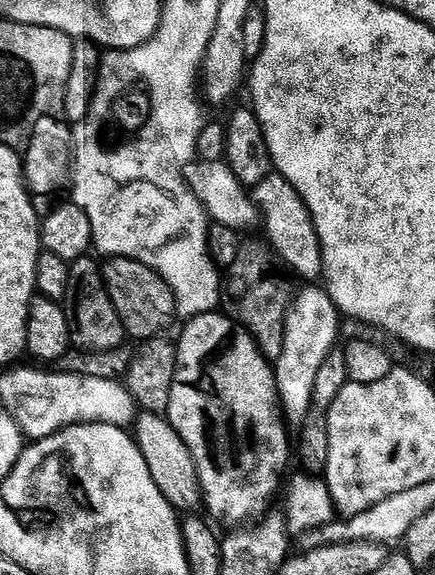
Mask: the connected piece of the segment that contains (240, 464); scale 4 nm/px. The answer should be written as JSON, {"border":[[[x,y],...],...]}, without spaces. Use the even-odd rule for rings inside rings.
{"border":[[[214,311],[211,313],[204,313],[199,317],[186,320],[184,325],[185,330],[182,331],[181,338],[176,338],[175,341],[177,347],[177,371],[176,379],[173,381],[171,403],[169,404],[167,420],[169,424],[172,425],[173,430],[181,436],[183,443],[187,443],[191,455],[196,459],[197,474],[201,480],[201,492],[203,494],[204,506],[207,509],[209,507],[210,511],[213,512],[219,520],[230,521],[233,527],[237,527],[242,523],[249,523],[254,519],[260,518],[262,514],[270,508],[270,506],[268,507],[269,500],[276,495],[277,488],[279,488],[279,490],[282,488],[283,478],[286,476],[285,468],[289,465],[289,437],[285,434],[286,422],[283,420],[283,410],[279,404],[275,373],[271,368],[270,362],[266,361],[264,355],[259,351],[259,347],[253,341],[253,336],[250,335],[243,326],[229,318],[224,312]]]}

